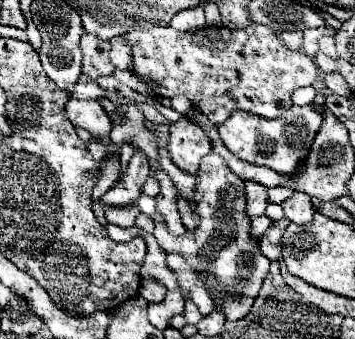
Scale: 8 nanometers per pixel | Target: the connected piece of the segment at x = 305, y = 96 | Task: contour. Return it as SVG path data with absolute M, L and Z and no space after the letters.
M312 86L302 87L294 91L292 102L294 105L304 106L313 102L317 92Z

